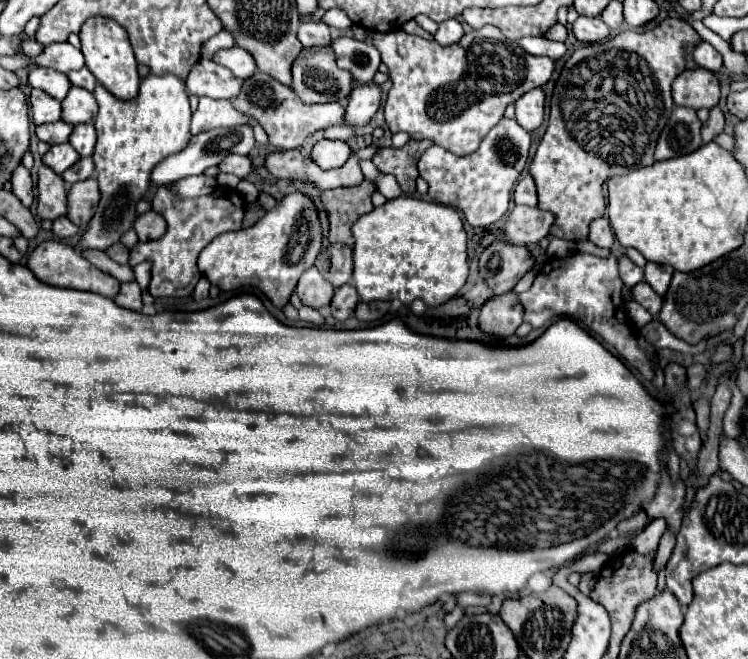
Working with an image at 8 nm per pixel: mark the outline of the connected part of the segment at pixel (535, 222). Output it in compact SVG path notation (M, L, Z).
M516 205L506 219L504 227L504 241L512 245L534 245L540 243L554 223L554 215L542 211L538 207L522 207Z

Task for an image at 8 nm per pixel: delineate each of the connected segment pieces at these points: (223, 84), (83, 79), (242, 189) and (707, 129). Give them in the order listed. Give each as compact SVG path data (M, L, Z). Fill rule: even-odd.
M200 59L190 71L186 87L188 93L194 93L198 97L206 95L212 99L234 99L242 89L242 79L234 77L232 71L220 67L212 59Z
M82 67L82 69L78 69L78 71L70 71L70 73L68 73L68 79L70 79L76 87L84 87L84 89L88 89L88 91L94 91L94 87L96 87L96 79L94 79L94 75L88 71L88 67Z
M242 179L238 183L238 193L244 197L246 203L254 203L258 199L258 189L250 181L246 181L246 179Z
M720 107L710 109L710 119L702 125L702 141L710 143L716 135L720 135L724 129L724 113L720 111Z

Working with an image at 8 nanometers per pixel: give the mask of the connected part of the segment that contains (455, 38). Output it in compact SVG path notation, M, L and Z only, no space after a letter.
M448 19L438 25L438 31L434 33L434 41L438 41L440 45L454 45L460 41L462 35L464 35L462 25L456 19Z

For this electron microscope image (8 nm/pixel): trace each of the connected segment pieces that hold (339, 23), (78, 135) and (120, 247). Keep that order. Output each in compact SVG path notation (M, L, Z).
M338 9L328 11L322 21L324 21L328 27L338 29L338 31L346 31L346 29L350 29L350 25L352 25L352 21L344 15L344 11L338 11Z
M92 123L86 125L76 125L72 135L70 135L70 145L78 151L80 157L88 157L94 153L94 145L96 145L96 131Z
M116 243L105 250L106 254L117 263L128 264L129 250L121 243Z

